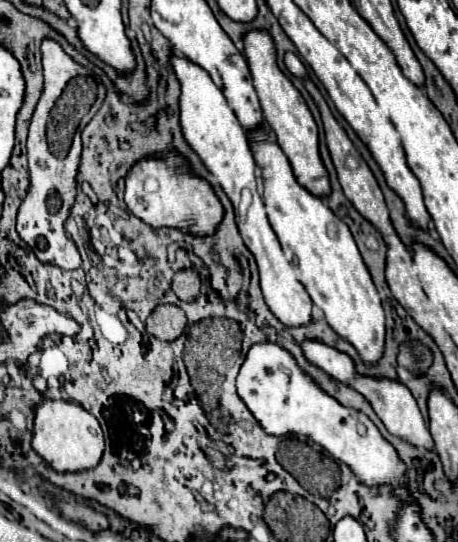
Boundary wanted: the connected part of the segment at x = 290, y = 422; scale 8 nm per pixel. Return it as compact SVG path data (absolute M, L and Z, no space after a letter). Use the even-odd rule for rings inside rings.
M258 343L258 345L250 347L250 351L248 351L248 355L246 355L246 359L244 359L242 367L240 367L236 387L238 387L238 395L248 405L248 409L254 413L254 417L258 419L258 423L262 425L262 429L266 433L270 433L274 437L288 435L288 433L306 435L312 441L316 441L318 445L322 445L332 457L346 463L356 473L358 481L362 481L366 485L392 483L396 487L396 493L400 495L400 499L402 501L408 499L408 491L402 487L406 483L406 465L398 459L394 447L380 435L376 425L362 411L346 409L336 399L332 399L322 389L318 389L318 385L296 365L294 357L288 351L284 351L282 347L278 347L276 343ZM270 393L278 393L276 395L278 405L270 405Z

